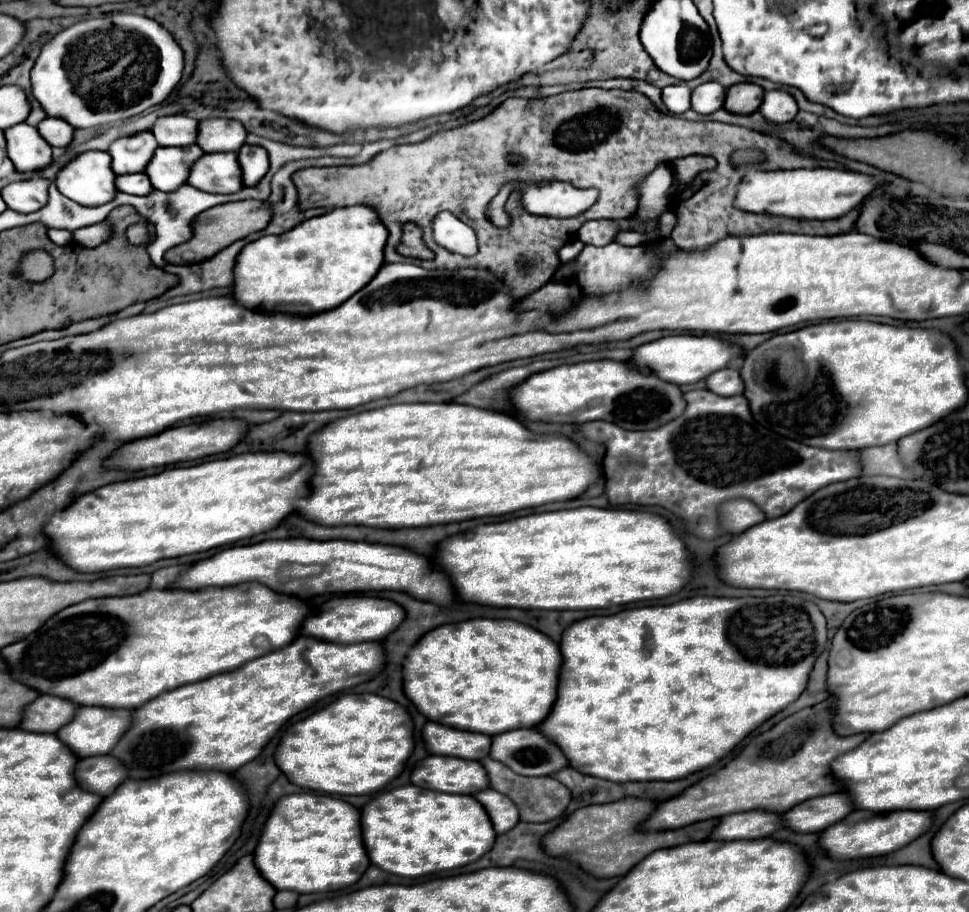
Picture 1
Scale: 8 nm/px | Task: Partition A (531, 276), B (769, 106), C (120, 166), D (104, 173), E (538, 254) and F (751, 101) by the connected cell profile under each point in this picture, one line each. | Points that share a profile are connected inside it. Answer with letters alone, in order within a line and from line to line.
A E
B
C
D
F

